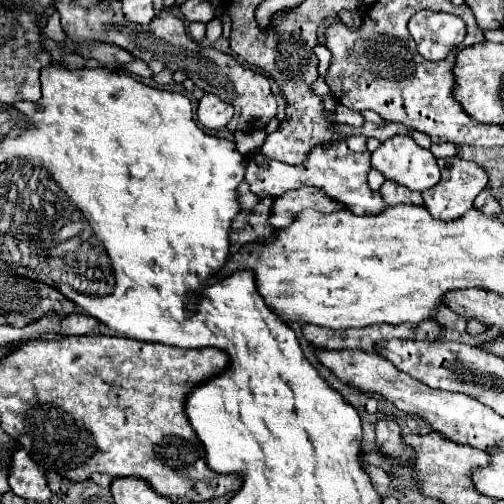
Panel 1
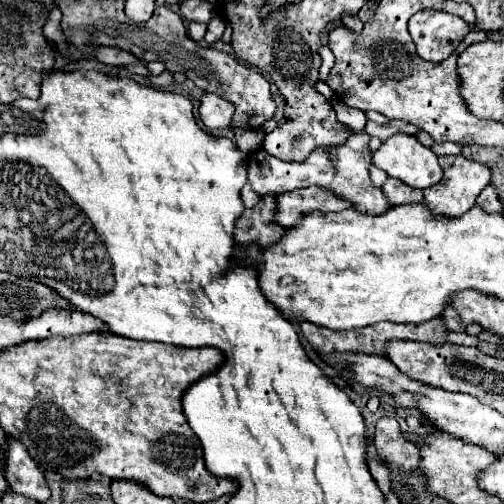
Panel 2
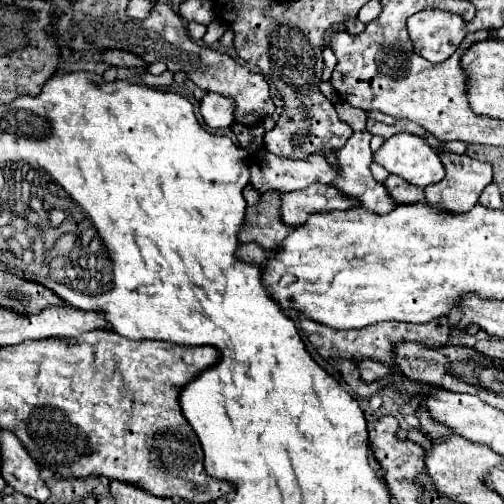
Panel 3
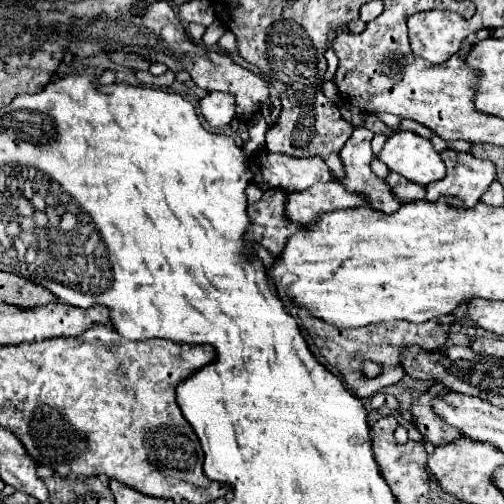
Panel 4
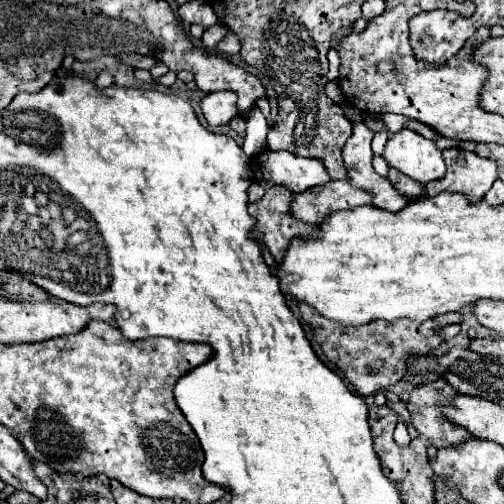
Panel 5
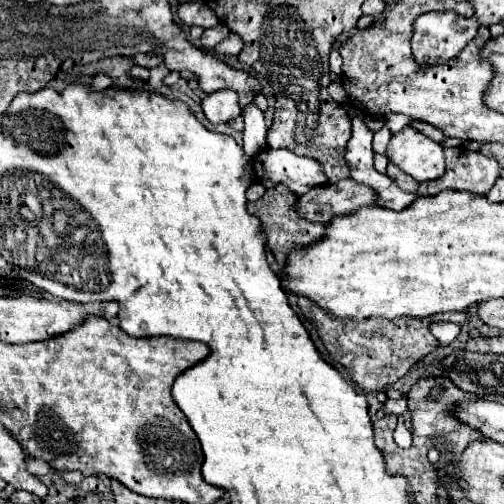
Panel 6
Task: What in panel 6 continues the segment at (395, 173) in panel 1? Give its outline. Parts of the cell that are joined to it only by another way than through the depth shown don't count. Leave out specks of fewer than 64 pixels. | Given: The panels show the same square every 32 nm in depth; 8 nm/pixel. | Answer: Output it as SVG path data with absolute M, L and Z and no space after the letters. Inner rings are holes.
M410 126L398 134L392 134L392 140L386 148L386 158L418 182L436 180L446 170L444 150L440 144Z

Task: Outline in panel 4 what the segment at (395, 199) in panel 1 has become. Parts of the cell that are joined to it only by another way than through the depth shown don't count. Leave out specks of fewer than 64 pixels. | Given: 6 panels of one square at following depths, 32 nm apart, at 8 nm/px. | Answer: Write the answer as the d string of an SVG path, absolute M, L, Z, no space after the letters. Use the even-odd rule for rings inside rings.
M390 172L386 178L392 194L400 202L414 202L414 200L424 200L424 188L418 184L412 184L410 180L404 180L404 176L396 176L396 172Z

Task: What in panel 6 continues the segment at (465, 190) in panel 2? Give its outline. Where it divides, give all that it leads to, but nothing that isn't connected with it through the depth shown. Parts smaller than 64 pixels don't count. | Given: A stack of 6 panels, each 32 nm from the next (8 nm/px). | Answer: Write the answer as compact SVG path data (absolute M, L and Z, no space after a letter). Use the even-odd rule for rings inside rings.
M446 148L446 174L428 182L428 194L436 196L442 190L466 190L474 196L484 196L498 178L498 164L490 156L470 152L466 148Z

